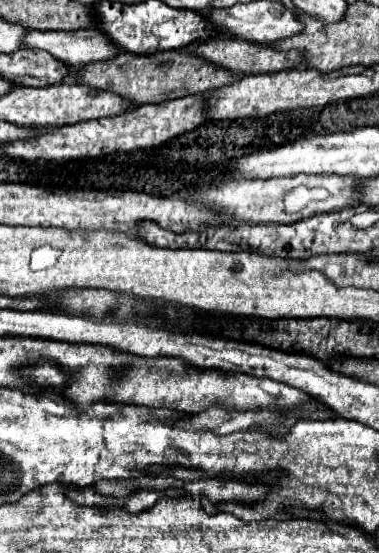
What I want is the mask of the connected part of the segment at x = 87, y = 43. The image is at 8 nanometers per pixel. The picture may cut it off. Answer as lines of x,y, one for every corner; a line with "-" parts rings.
97,29
29,31
29,35
25,35
25,47
49,51
55,59
61,59
71,67
77,67
79,63
107,61
119,53
117,47

